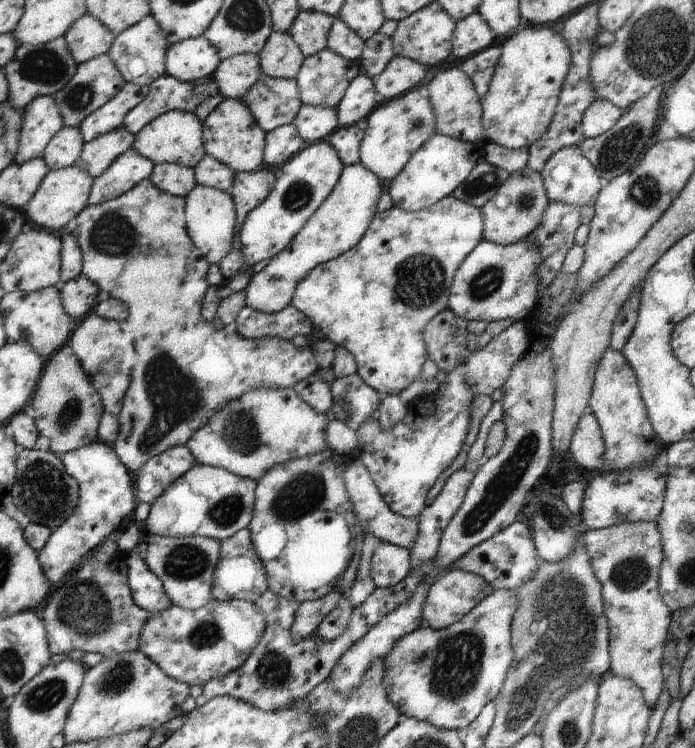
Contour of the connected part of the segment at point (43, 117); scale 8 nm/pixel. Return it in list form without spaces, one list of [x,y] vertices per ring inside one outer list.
[[[52,96],[35,98],[22,109],[23,121],[14,163],[40,158],[54,135],[64,126]]]

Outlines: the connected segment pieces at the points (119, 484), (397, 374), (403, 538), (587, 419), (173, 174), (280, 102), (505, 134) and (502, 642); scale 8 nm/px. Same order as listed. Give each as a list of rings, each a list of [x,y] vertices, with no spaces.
[[[96,440],[59,458],[66,472],[78,483],[79,491],[72,516],[53,531],[44,548],[37,552],[40,566],[54,587],[73,574],[84,558],[123,529],[138,503],[134,496],[134,476],[108,443]]]
[[[451,195],[446,196],[440,202],[436,202],[434,206],[430,206],[424,210],[404,211],[399,207],[392,207],[385,212],[377,211],[374,214],[368,231],[356,246],[348,250],[345,254],[341,254],[338,258],[329,260],[321,265],[316,265],[316,268],[313,268],[298,283],[291,300],[291,305],[305,315],[308,315],[308,318],[311,318],[313,326],[318,328],[328,340],[332,341],[336,346],[348,350],[348,353],[354,356],[357,372],[365,384],[368,384],[370,388],[376,390],[380,396],[400,394],[406,386],[410,386],[414,380],[420,377],[422,366],[426,362],[428,354],[426,344],[424,343],[424,328],[428,326],[428,322],[432,318],[436,317],[436,314],[440,314],[440,312],[448,309],[450,286],[452,286],[456,270],[458,270],[469,254],[472,253],[472,250],[482,242],[483,234],[484,220],[481,210],[466,202],[462,202],[462,200],[453,198]]]
[[[358,450],[351,453],[349,457],[348,469],[344,472],[344,484],[346,494],[354,506],[356,518],[361,522],[361,528],[364,534],[372,534],[372,538],[376,538],[379,542],[386,542],[405,550],[412,550],[416,536],[418,536],[417,522],[410,518],[399,516],[388,509],[384,504],[384,500],[380,497],[372,478],[366,469],[366,466],[360,462],[360,454]]]
[[[588,410],[576,424],[569,452],[576,466],[583,471],[598,470],[604,460],[604,440],[596,416]]]
[[[176,163],[154,165],[149,179],[160,190],[177,197],[185,197],[197,185],[193,169]]]
[[[264,74],[238,100],[248,107],[265,133],[290,124],[303,105],[296,79],[272,78]]]
[[[547,25],[524,28],[511,35],[500,46],[500,60],[492,74],[488,94],[481,100],[484,135],[488,141],[506,148],[529,149],[549,130],[548,126],[556,112],[564,80],[570,70],[570,62],[572,62],[570,46],[558,32],[548,28]]]
[[[495,589],[465,618],[447,628],[429,628],[424,624],[412,634],[404,636],[392,652],[382,659],[385,665],[384,686],[394,706],[407,718],[430,722],[436,728],[462,732],[471,724],[488,702],[494,701],[506,680],[508,668],[514,660],[511,643],[512,616],[518,610],[516,589]]]

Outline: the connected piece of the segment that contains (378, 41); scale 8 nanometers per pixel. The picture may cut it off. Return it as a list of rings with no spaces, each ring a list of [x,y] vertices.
[[[378,33],[365,41],[364,51],[358,62],[361,68],[366,70],[366,75],[372,79],[381,74],[394,57],[391,38]]]

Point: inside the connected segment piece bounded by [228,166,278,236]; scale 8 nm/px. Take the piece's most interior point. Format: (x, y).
(248, 190)

